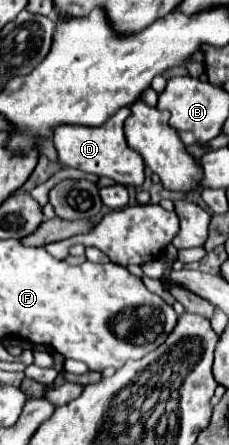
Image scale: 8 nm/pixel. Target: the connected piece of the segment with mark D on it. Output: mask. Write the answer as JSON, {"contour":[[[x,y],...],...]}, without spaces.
{"contour":[[[129,108],[117,110],[103,126],[91,128],[91,126],[57,126],[53,130],[53,144],[57,150],[57,160],[65,168],[77,168],[83,172],[93,172],[97,176],[107,176],[123,186],[141,186],[145,180],[145,164],[141,154],[131,150],[127,146],[125,134],[123,134],[123,122],[129,116]]]}

